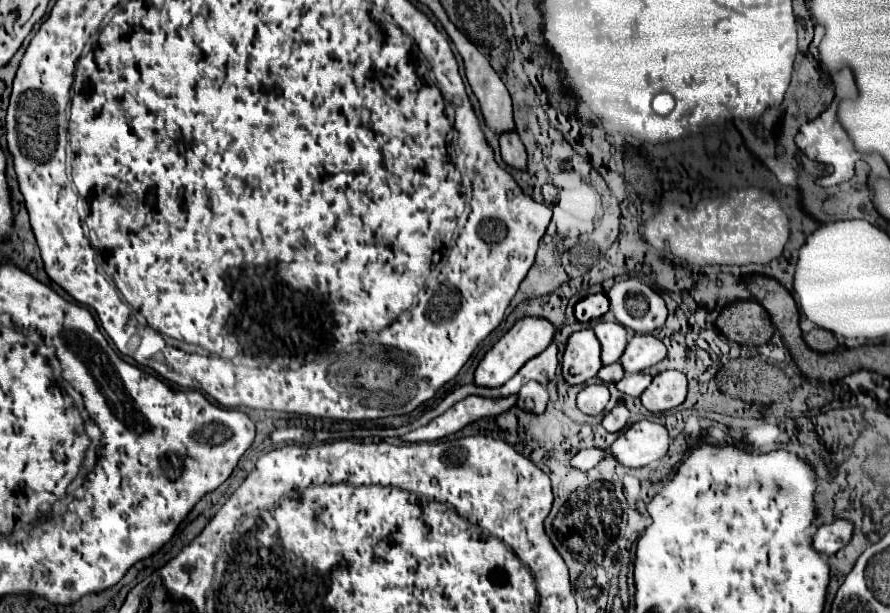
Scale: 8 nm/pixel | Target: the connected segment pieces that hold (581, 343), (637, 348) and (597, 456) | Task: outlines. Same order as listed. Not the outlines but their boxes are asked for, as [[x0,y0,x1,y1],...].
[[561,330,601,384],[619,334,667,374],[573,448,605,472]]

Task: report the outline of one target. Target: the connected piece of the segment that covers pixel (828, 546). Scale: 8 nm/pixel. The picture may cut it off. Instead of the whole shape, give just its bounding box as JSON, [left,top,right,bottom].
[813,520,853,554]

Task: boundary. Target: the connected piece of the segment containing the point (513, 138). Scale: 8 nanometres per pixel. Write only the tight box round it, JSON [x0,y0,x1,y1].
[499,132,527,170]

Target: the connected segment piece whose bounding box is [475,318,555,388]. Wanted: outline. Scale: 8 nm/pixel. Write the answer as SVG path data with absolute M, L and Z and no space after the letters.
M521 318L521 320L517 320L513 324L513 328L479 362L479 366L475 370L475 384L477 386L489 386L489 388L503 386L509 378L513 378L517 374L517 370L527 360L541 354L551 344L553 334L555 334L555 328L545 318Z

